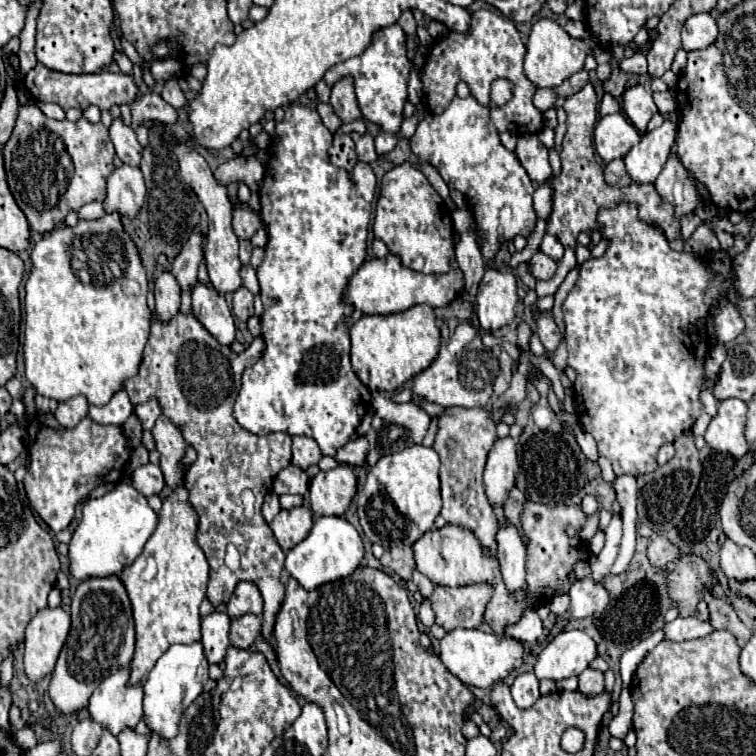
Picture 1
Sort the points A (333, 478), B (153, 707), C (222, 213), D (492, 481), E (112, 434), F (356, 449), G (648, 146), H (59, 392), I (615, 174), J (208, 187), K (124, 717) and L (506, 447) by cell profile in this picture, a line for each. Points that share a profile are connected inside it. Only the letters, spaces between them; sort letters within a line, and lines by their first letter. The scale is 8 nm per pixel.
A
B
C J
D L
E
F
G
H
I
K

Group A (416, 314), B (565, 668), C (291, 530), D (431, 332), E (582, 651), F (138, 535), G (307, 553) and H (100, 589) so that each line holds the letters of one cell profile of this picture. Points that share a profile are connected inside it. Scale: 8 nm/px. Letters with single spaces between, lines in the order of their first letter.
A D
B E
C
F
G
H

